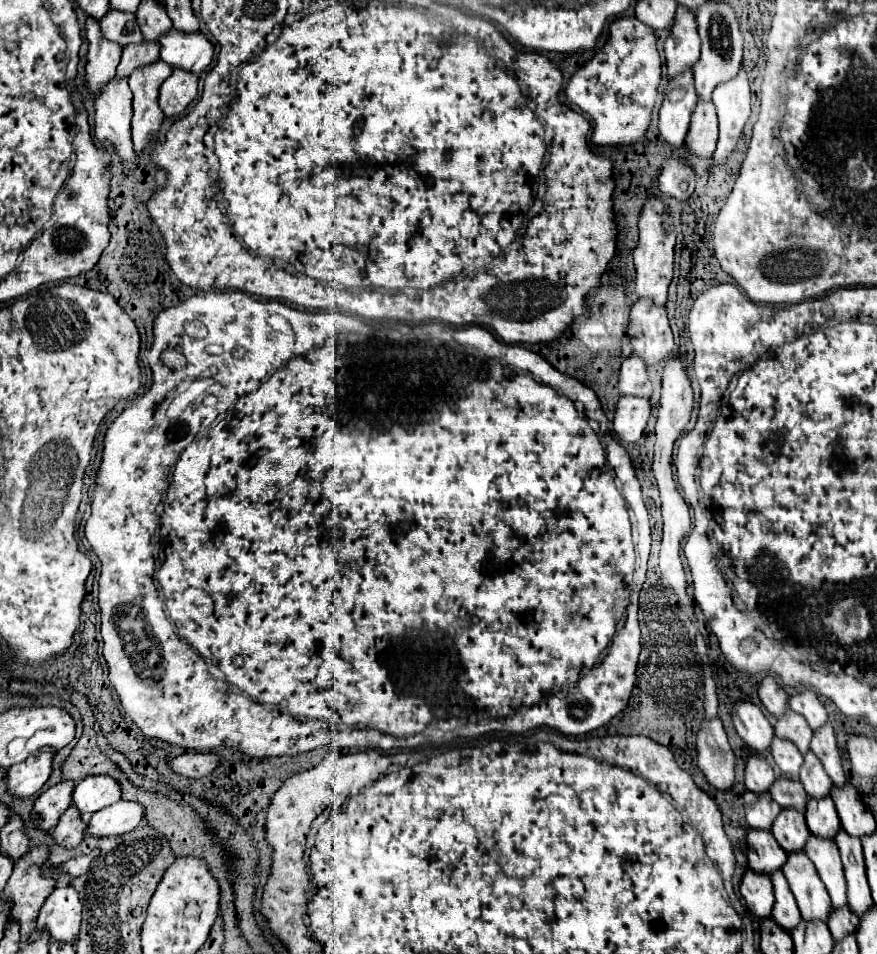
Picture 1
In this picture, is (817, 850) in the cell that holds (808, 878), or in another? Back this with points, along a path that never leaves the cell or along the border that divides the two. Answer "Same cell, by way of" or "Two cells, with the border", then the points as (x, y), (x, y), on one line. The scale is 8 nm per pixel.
Two cells, with the border (804, 852), (806, 852), (808, 859), (814, 864), (822, 883), (824, 883), (833, 909)

